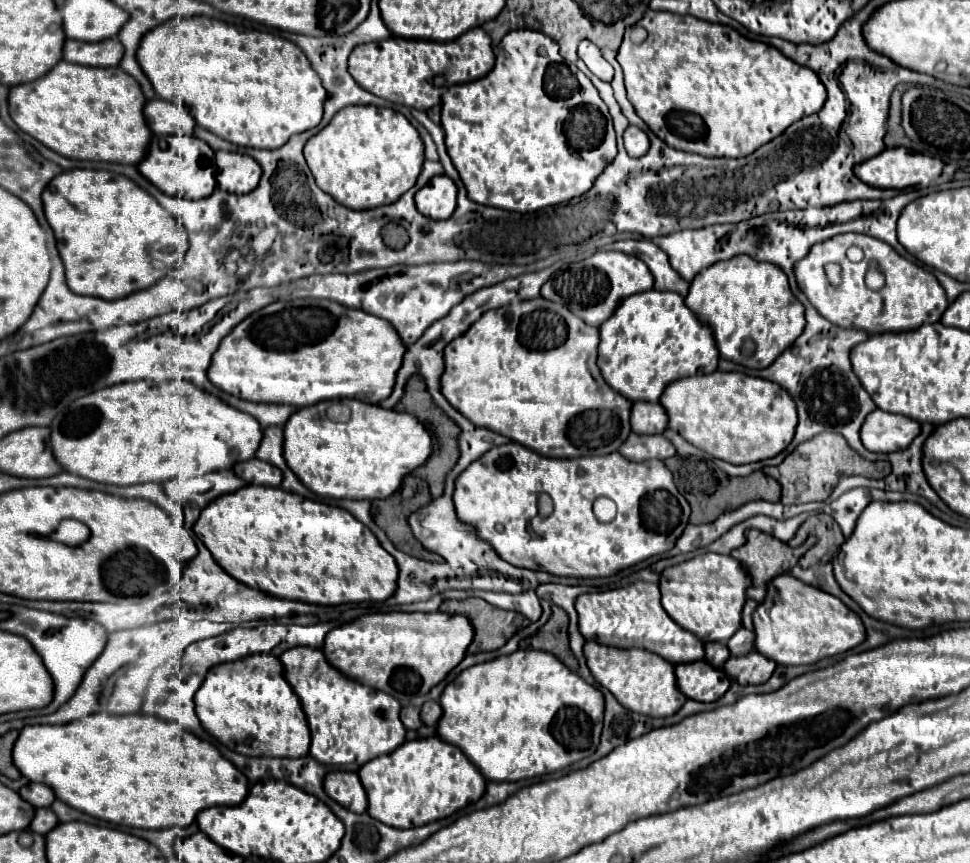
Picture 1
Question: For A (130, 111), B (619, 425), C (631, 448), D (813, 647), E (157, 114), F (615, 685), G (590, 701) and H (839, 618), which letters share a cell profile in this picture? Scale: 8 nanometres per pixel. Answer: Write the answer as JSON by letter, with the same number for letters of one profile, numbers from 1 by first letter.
{"A":1,"B":2,"C":3,"D":4,"E":5,"F":6,"G":7,"H":4}

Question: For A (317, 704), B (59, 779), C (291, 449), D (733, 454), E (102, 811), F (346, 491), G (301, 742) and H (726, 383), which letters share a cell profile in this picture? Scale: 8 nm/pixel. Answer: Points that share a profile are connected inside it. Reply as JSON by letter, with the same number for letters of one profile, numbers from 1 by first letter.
{"A":1,"B":2,"C":3,"D":4,"E":2,"F":3,"G":5,"H":4}

